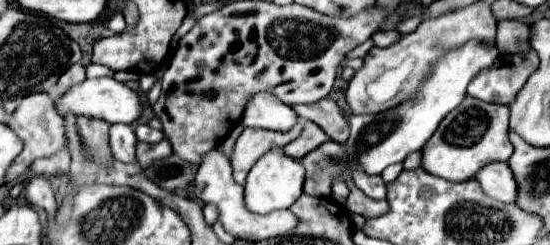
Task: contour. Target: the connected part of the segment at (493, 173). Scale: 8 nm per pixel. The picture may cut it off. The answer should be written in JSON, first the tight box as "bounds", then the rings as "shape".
{"bounds":[474,163,518,203],"shape":[[[490,163],[480,169],[474,179],[478,179],[486,195],[502,203],[512,203],[518,197],[518,185],[514,181],[514,173],[510,173],[508,163]]]}

